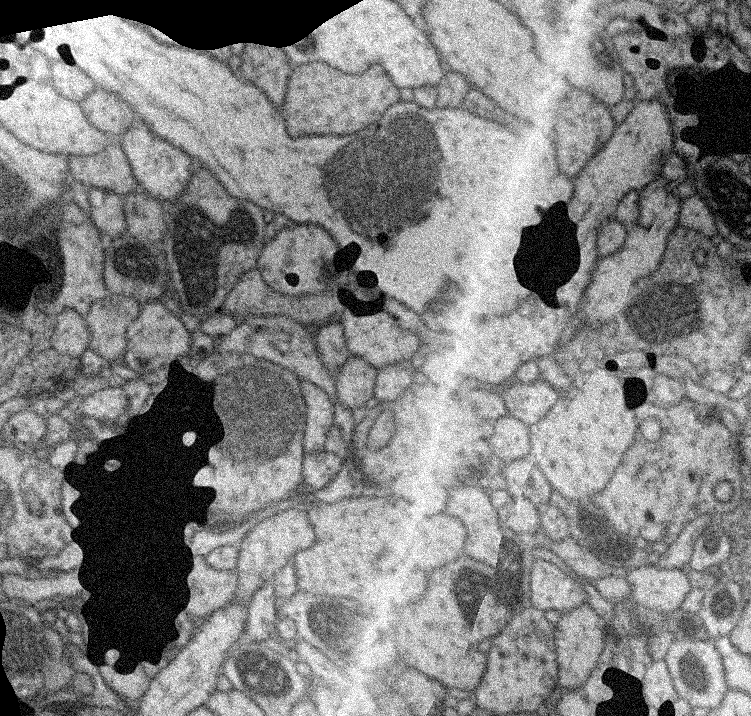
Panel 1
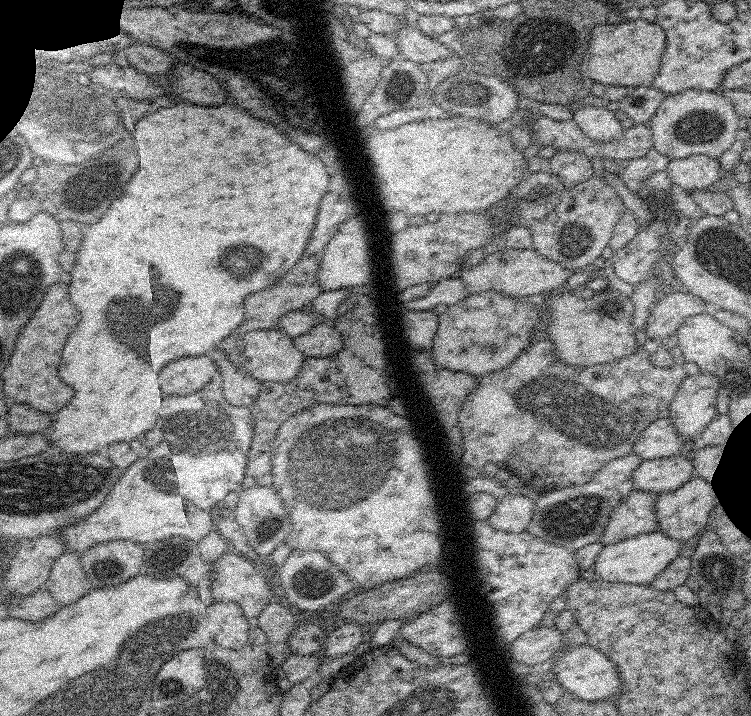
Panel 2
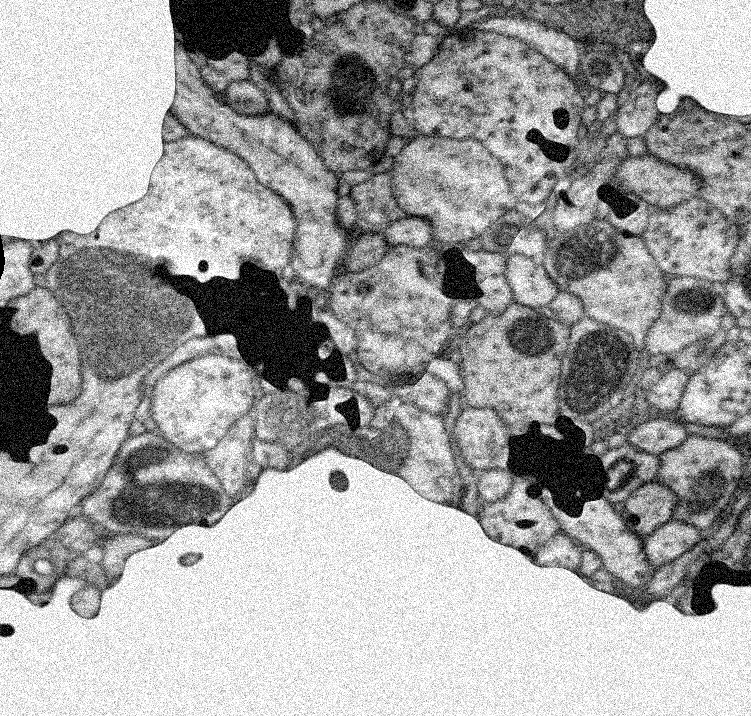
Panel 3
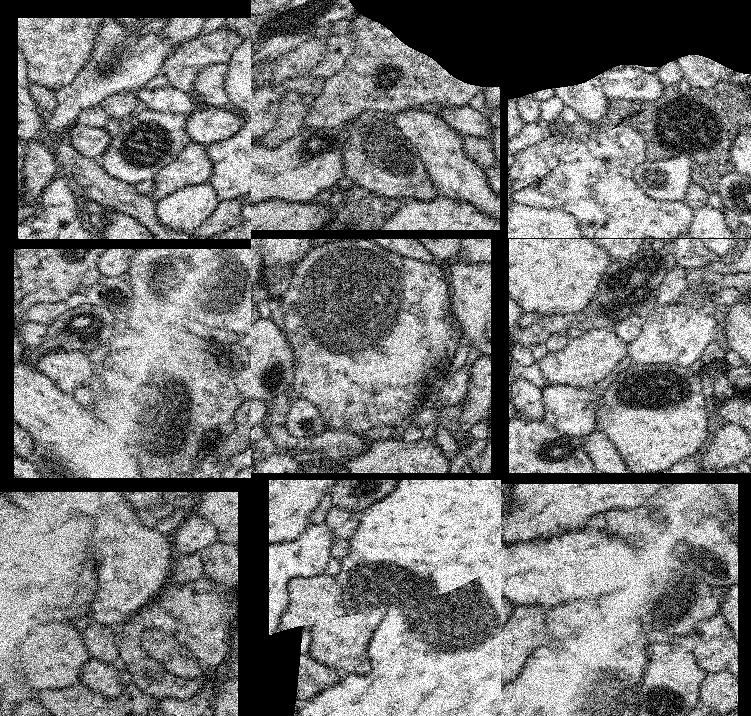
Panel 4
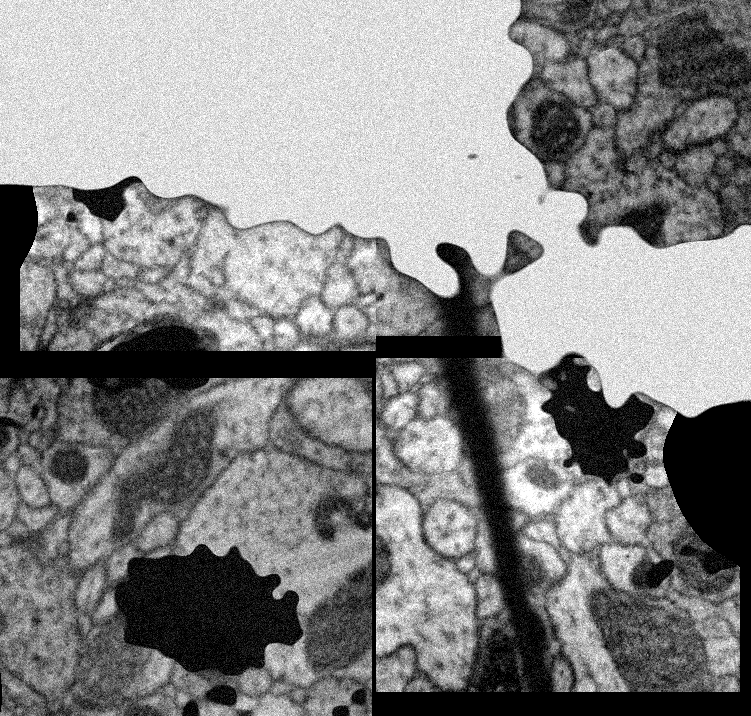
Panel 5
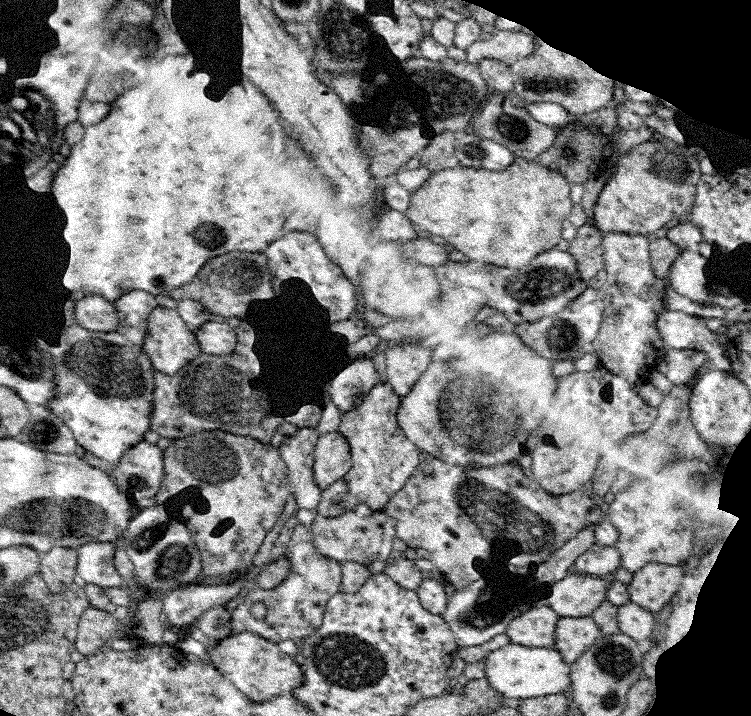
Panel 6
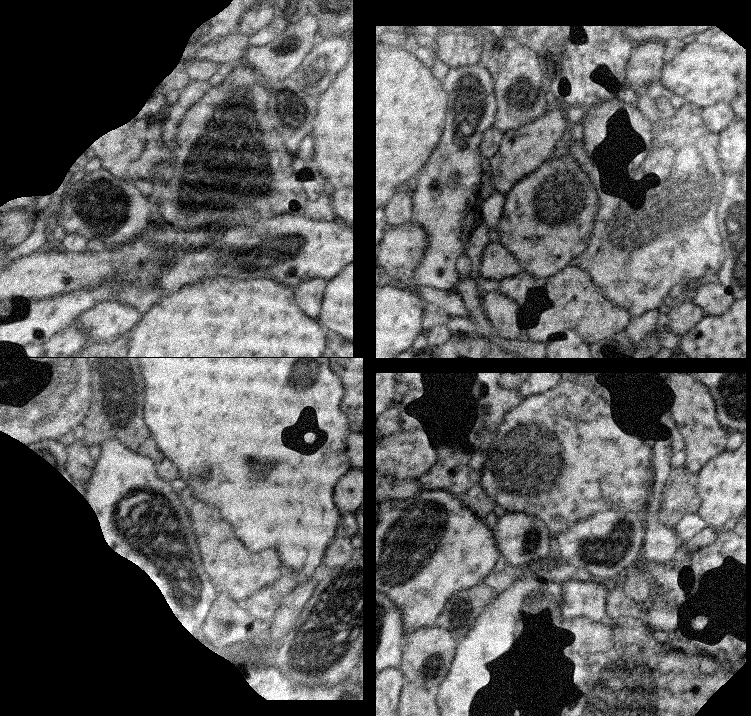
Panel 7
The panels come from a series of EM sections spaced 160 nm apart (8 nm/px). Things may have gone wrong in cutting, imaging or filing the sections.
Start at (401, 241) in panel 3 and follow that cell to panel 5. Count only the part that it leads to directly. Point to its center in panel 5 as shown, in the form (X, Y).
(339, 290)

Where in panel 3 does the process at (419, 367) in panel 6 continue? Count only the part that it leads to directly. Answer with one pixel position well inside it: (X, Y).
(493, 293)

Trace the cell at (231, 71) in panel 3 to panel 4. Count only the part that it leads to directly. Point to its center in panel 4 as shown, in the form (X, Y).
(467, 121)

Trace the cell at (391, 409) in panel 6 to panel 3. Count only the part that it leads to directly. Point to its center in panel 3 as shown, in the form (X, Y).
(512, 359)

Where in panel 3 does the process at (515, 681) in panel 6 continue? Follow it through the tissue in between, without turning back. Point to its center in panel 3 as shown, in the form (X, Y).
(672, 540)

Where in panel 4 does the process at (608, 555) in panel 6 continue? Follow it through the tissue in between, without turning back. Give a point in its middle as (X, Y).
(209, 88)

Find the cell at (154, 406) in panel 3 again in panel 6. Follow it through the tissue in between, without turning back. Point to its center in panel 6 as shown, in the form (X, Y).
(101, 316)

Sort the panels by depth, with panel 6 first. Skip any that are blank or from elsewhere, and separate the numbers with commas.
6, 7, 2, 5, 4, 1, 3

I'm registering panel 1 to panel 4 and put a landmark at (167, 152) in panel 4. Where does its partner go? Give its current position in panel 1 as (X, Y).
(275, 709)

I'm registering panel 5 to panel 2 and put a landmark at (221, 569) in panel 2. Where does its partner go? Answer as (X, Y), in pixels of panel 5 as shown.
(565, 518)

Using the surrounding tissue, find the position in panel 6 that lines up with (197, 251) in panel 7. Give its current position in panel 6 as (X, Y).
(287, 98)

